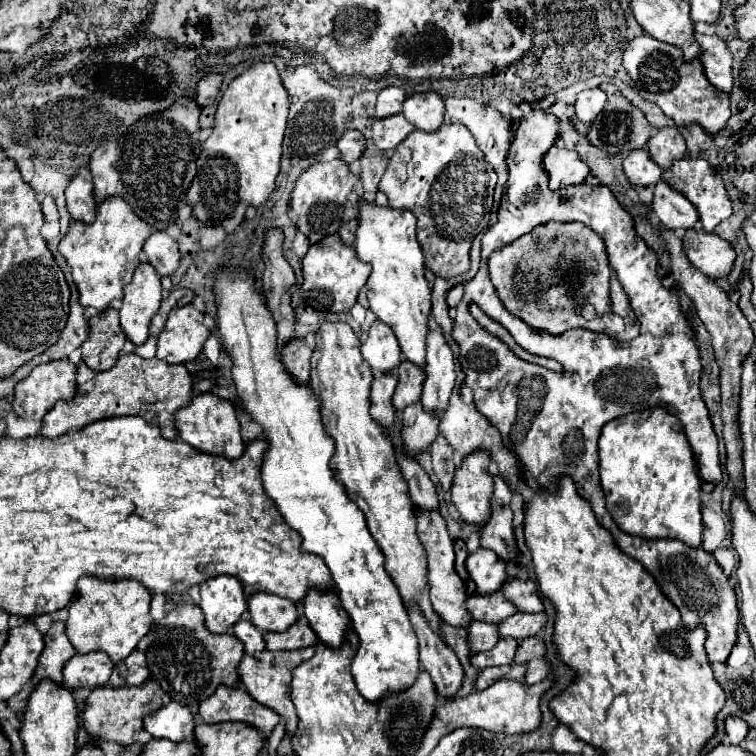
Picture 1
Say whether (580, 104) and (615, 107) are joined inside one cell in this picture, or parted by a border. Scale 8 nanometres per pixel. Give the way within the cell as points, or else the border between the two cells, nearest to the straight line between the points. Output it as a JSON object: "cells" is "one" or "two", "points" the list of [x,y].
{"cells":"two","points":[[588,126],[597,118],[597,115],[601,114],[601,111],[604,111],[607,96],[606,93],[601,88],[599,88]]}

